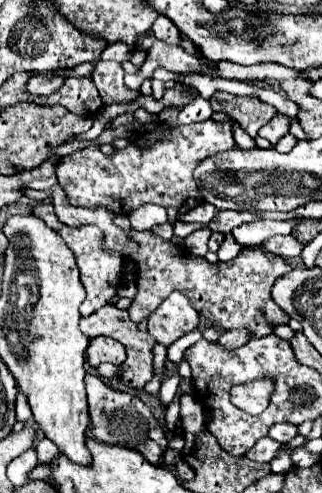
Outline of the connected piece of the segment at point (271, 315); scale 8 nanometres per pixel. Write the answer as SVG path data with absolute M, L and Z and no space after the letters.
M59 185L51 187L51 199L59 221L69 227L97 225L103 231L103 243L107 251L121 251L123 255L131 255L131 259L135 259L139 269L137 295L131 299L131 305L127 309L135 323L149 317L151 311L155 311L155 307L159 307L159 303L171 291L183 293L195 307L195 311L199 311L199 315L203 315L211 325L217 325L223 331L245 327L253 337L267 337L273 333L273 325L289 321L289 315L285 315L271 297L271 285L275 283L275 279L293 269L279 255L273 255L263 247L245 247L235 259L211 265L203 257L193 257L183 247L161 239L151 231L131 231L127 235L113 223L115 213L107 207L71 207L67 203L67 195L63 195L63 189Z

